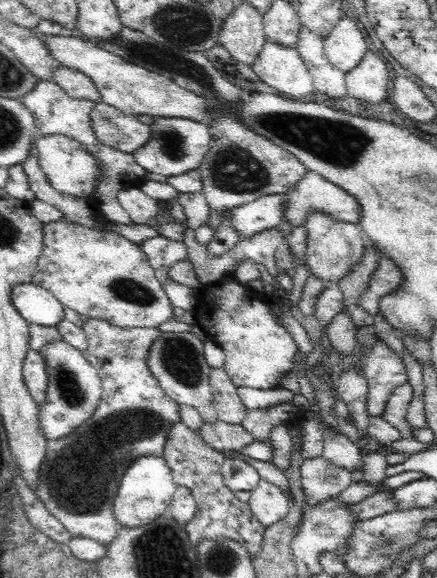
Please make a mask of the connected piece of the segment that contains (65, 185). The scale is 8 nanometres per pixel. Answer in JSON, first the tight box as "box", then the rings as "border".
{"box":[34,135,100,204],"border":[[[46,135],[41,140],[34,142],[39,152],[39,165],[46,175],[52,188],[62,192],[64,195],[85,198],[96,204],[90,194],[94,192],[94,186],[98,182],[100,169],[96,165],[96,157],[92,157],[78,142],[62,135]]]}

